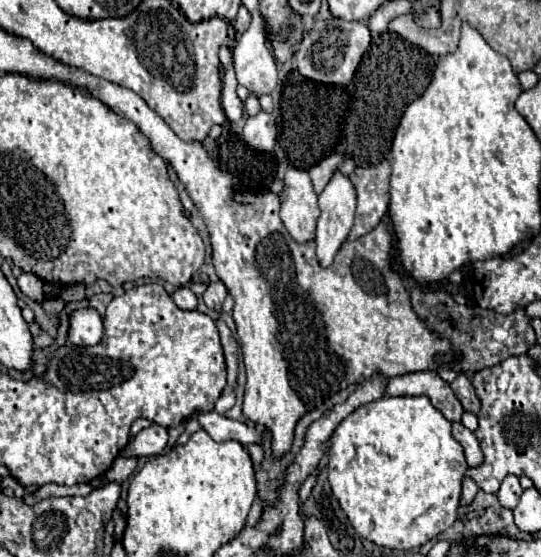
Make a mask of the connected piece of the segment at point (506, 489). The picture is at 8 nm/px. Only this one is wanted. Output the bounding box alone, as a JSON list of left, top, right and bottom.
[497,474,523,508]

